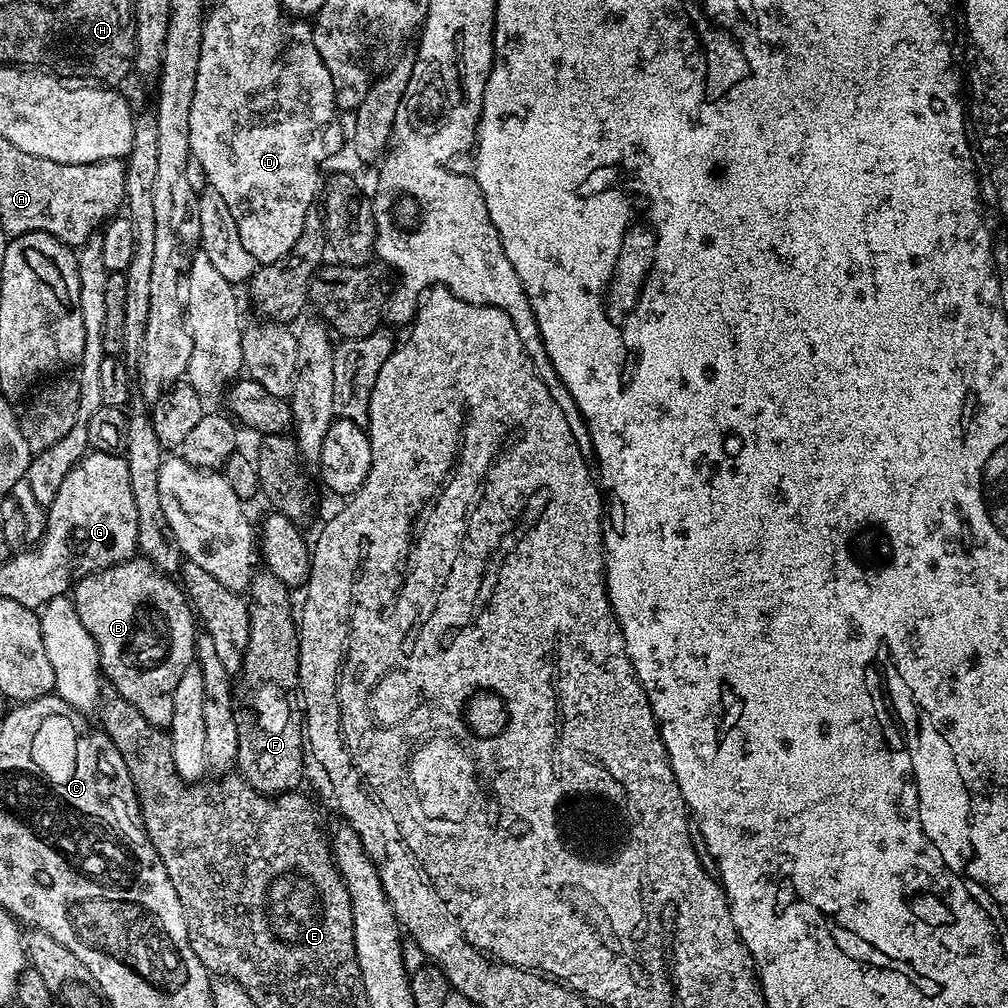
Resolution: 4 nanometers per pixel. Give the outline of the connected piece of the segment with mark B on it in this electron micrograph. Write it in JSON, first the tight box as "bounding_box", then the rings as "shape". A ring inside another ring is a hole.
{"bounding_box":[71,558,198,729],"shape":[[[133,558],[123,560],[120,564],[110,566],[101,572],[90,574],[86,578],[82,578],[74,585],[74,591],[71,593],[71,598],[76,604],[78,610],[78,618],[82,618],[82,626],[86,626],[86,630],[94,638],[96,649],[100,655],[100,667],[103,675],[108,680],[114,691],[122,698],[126,698],[126,702],[130,702],[130,706],[134,706],[134,710],[138,710],[138,714],[142,714],[142,718],[146,722],[150,722],[155,728],[167,729],[170,718],[174,718],[174,690],[178,686],[178,681],[181,680],[182,674],[186,674],[186,670],[193,667],[194,657],[196,655],[196,642],[198,639],[197,623],[194,621],[194,609],[187,596],[184,595],[184,589],[179,583],[176,584],[171,575],[159,572],[154,565],[143,558]]]}

